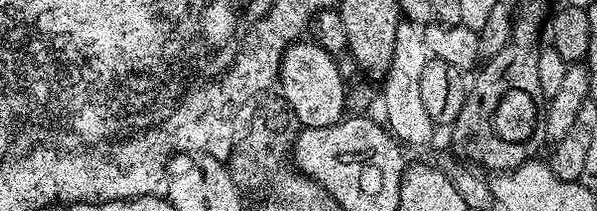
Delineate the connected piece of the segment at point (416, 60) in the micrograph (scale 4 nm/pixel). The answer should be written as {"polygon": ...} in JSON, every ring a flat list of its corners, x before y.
{"polygon":[[403,20,395,32,391,68,385,73,381,85,383,85,386,125,390,133,408,149,429,145,435,131,435,125,423,105,420,91,421,75,428,59,429,53,422,31,418,25]]}

